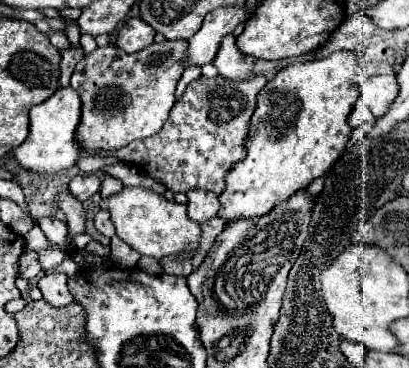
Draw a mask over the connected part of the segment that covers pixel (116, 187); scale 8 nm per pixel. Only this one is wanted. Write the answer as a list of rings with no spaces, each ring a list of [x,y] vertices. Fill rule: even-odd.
[[[107,175],[105,177],[105,181],[103,181],[103,185],[101,185],[101,197],[109,197],[109,195],[113,195],[113,193],[119,193],[123,189],[123,183],[119,181],[119,179],[115,179],[115,177],[111,177],[111,175]]]

